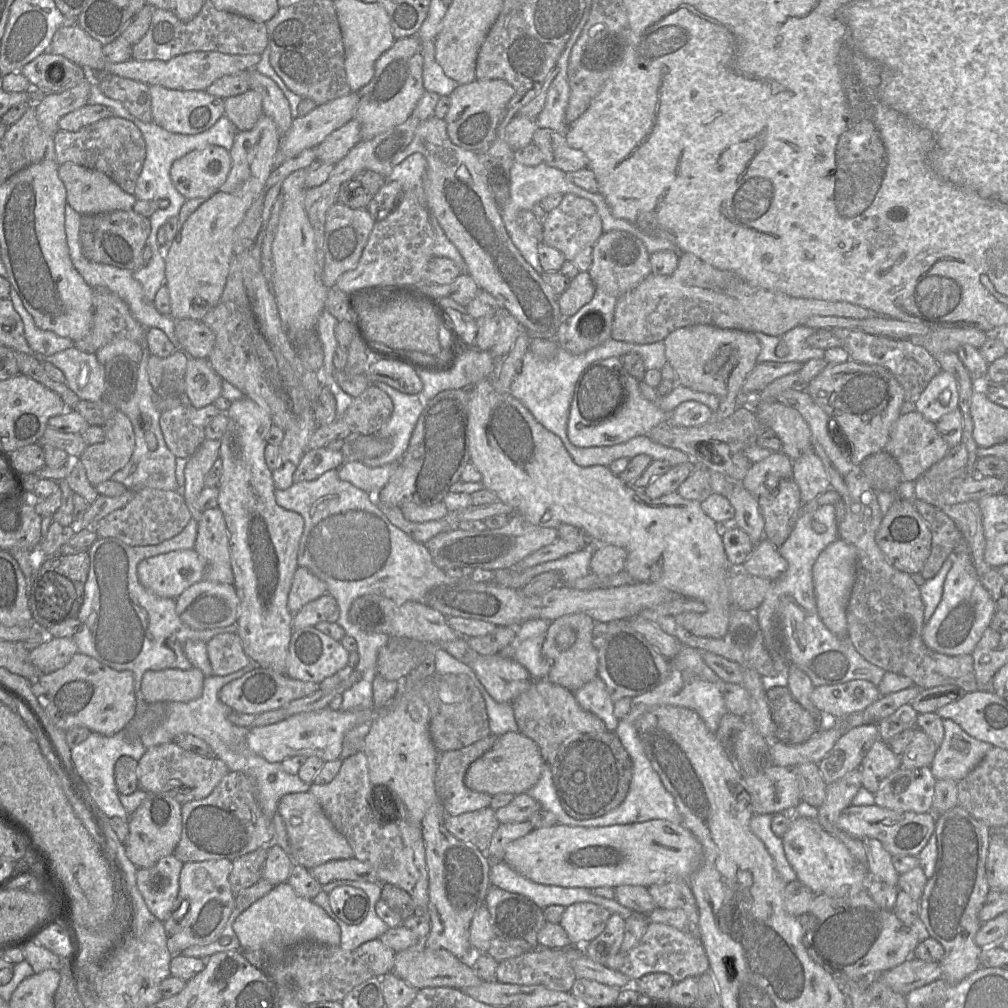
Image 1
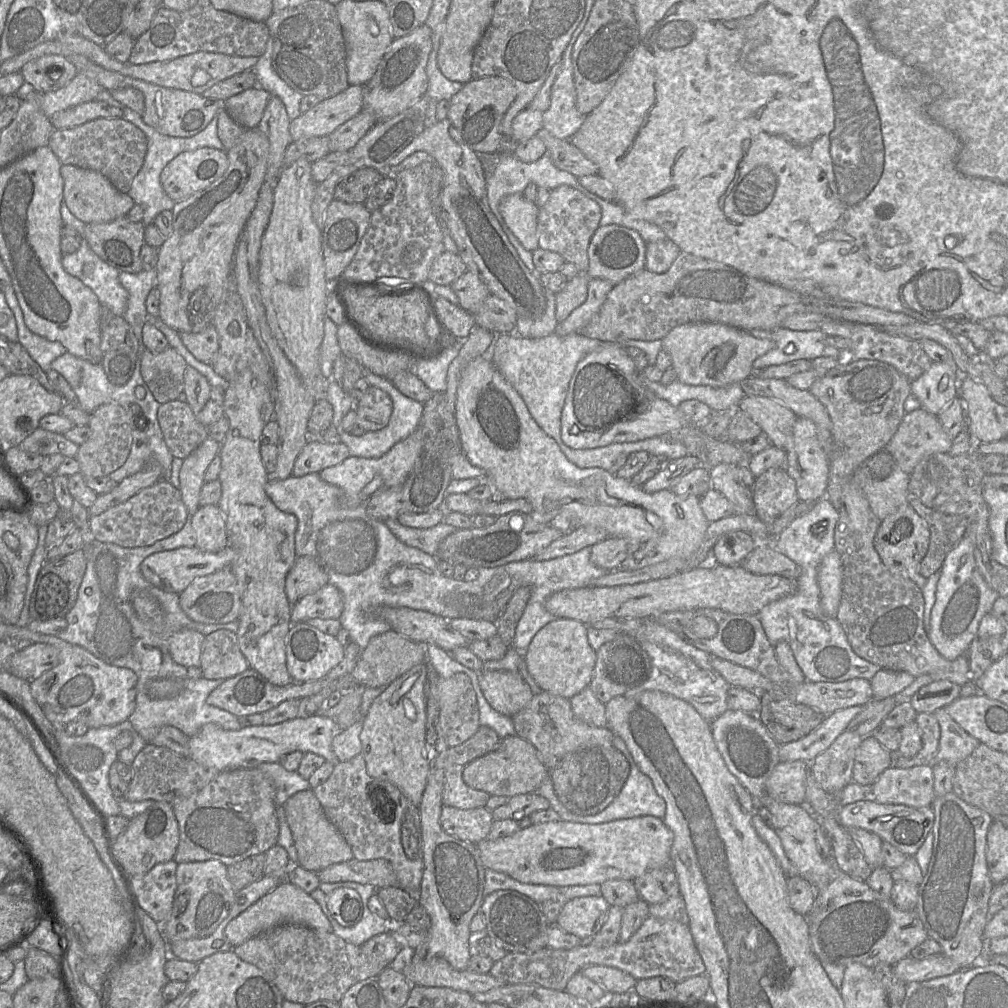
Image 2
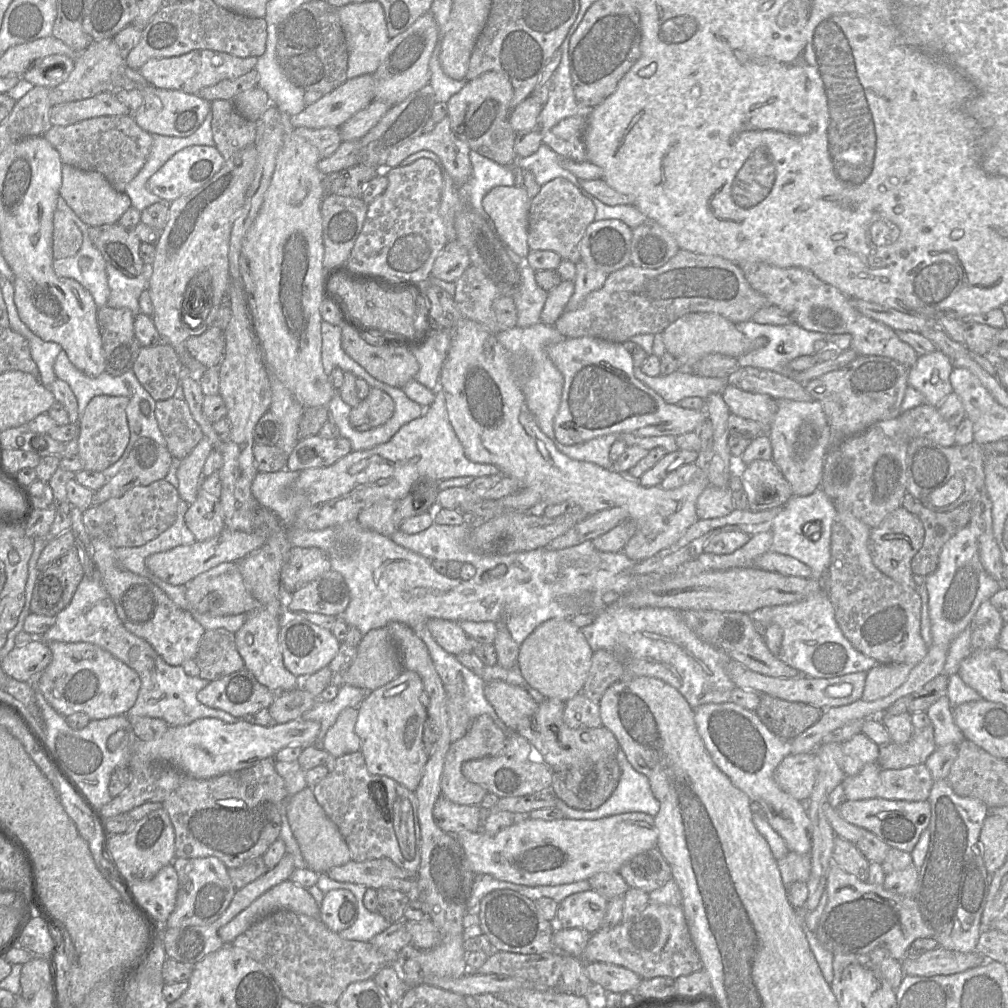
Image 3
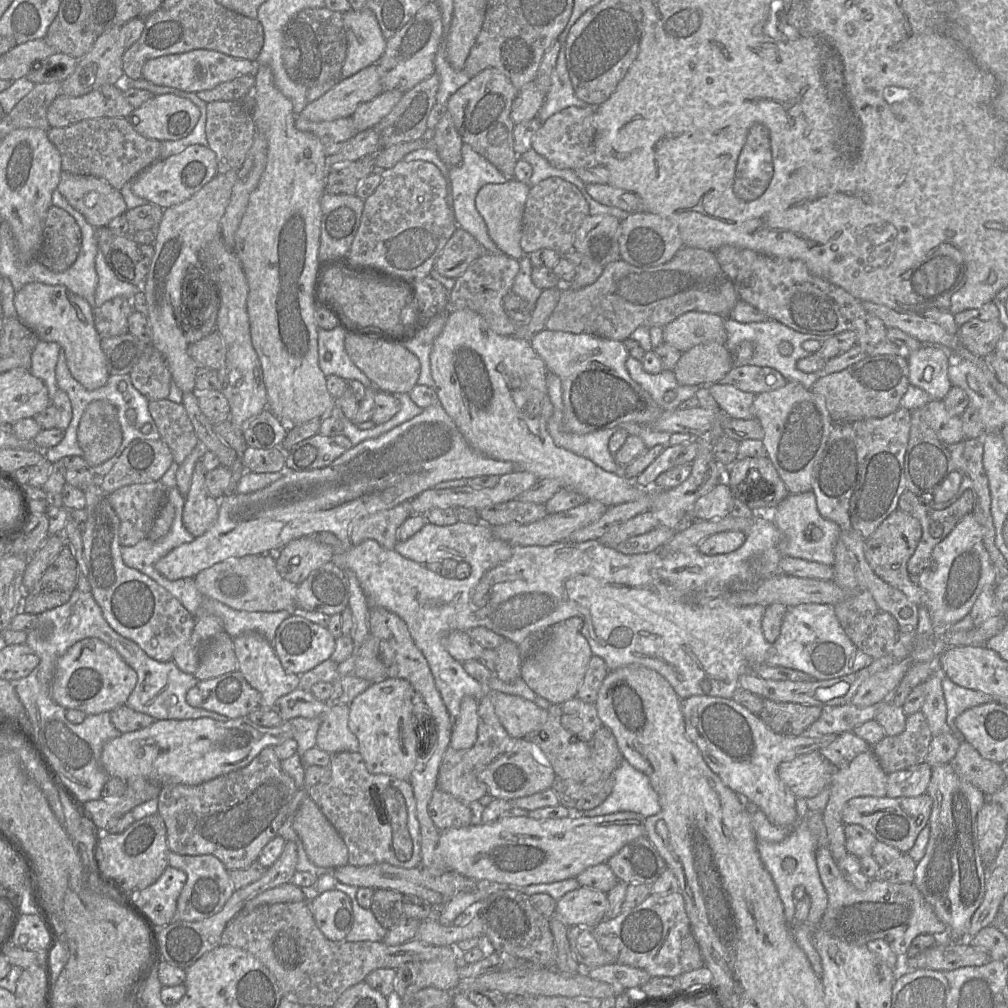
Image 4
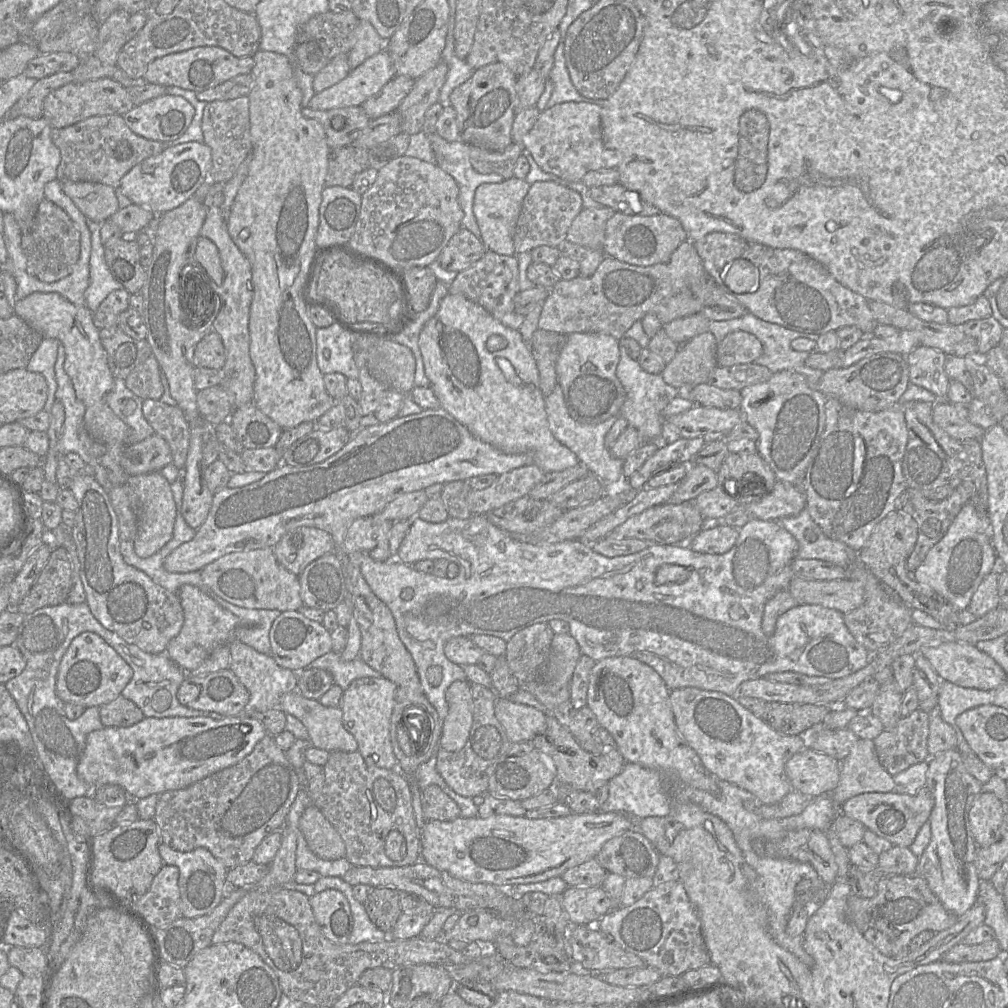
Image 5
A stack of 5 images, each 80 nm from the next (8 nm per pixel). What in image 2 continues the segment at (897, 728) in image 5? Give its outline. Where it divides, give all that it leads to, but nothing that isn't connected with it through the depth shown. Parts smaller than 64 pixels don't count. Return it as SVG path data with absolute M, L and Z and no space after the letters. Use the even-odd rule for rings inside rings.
M917 713L915 719L922 737L922 748L913 757L903 757L893 754L893 765L899 768L909 768L918 765L933 765L933 760L939 747L940 726L933 713Z

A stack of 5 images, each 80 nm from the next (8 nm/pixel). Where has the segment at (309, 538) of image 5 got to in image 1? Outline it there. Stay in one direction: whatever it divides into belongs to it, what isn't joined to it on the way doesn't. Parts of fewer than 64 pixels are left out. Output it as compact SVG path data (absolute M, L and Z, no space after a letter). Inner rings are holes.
M298 567L288 595L288 607L294 615L305 604L328 593L327 584L307 568Z

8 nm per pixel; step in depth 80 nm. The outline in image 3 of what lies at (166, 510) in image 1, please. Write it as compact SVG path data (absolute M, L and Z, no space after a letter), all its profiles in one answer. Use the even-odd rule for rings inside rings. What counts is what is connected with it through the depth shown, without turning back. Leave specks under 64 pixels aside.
M166 480L147 486L137 486L120 497L92 505L82 512L82 519L90 538L107 539L114 548L139 547L159 536L176 520L180 500L178 489Z

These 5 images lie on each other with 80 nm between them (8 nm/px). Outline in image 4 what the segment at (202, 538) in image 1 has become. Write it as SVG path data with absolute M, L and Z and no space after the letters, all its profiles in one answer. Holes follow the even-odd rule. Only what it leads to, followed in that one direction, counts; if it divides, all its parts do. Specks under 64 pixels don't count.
M201 460L196 464L192 474L191 486L188 494L185 497L185 504L183 509L183 524L185 528L194 537L203 535L214 524L219 510L219 500L213 497L207 490L205 485L205 469L203 468Z

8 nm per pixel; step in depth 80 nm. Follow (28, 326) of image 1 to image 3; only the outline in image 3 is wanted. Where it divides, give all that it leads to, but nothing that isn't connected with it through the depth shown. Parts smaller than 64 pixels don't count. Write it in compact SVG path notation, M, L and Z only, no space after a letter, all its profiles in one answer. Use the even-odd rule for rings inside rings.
M6 279L2 287L2 295L7 307L10 328L27 340L32 359L39 369L39 381L45 387L49 387L56 379L54 363L62 347L56 342L42 340L21 321L14 302L14 294L13 283Z

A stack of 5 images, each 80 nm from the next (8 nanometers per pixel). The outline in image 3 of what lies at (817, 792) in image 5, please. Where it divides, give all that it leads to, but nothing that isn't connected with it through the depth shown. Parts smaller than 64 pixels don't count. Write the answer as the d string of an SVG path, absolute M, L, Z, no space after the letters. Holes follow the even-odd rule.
M815 753L789 755L778 764L774 780L800 802L809 800L816 784L818 762Z

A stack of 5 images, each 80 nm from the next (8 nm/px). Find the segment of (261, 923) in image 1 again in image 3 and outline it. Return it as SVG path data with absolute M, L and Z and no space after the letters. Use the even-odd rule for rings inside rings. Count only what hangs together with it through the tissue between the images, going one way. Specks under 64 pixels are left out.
M287 880L262 894L219 930L224 943L232 941L261 918L279 910L289 910L319 918L319 906L308 890Z

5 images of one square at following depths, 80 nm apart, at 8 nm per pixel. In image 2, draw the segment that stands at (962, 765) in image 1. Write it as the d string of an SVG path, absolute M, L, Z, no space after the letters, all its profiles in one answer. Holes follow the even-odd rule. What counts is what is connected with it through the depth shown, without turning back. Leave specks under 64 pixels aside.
M940 708L933 714L940 726L939 747L933 764L946 761L956 765L967 758L980 744L980 741L963 730L945 708Z

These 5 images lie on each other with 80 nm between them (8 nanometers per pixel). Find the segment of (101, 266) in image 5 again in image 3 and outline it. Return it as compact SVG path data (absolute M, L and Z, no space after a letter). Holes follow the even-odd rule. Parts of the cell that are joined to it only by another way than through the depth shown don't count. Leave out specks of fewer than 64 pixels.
M108 263L106 274L110 289L107 306L127 308L134 316L138 315L140 313L138 299L140 294L147 289L148 278L144 275L128 278Z

